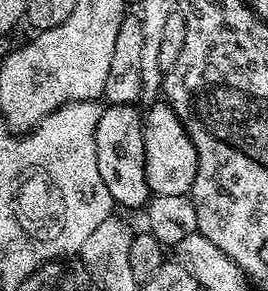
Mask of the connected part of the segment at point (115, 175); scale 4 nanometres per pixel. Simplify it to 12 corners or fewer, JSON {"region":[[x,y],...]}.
{"region":[[108,104],[96,127],[98,174],[113,201],[150,199],[144,122],[136,104]]}

